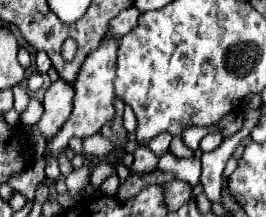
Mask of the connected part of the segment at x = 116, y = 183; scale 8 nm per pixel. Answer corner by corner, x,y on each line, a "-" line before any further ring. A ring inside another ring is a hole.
112,173
112,175
110,175
110,177
106,177
106,181
102,183
100,191
102,191
104,195
116,195
118,187
120,187
120,179
118,179
118,175
116,175
116,173

